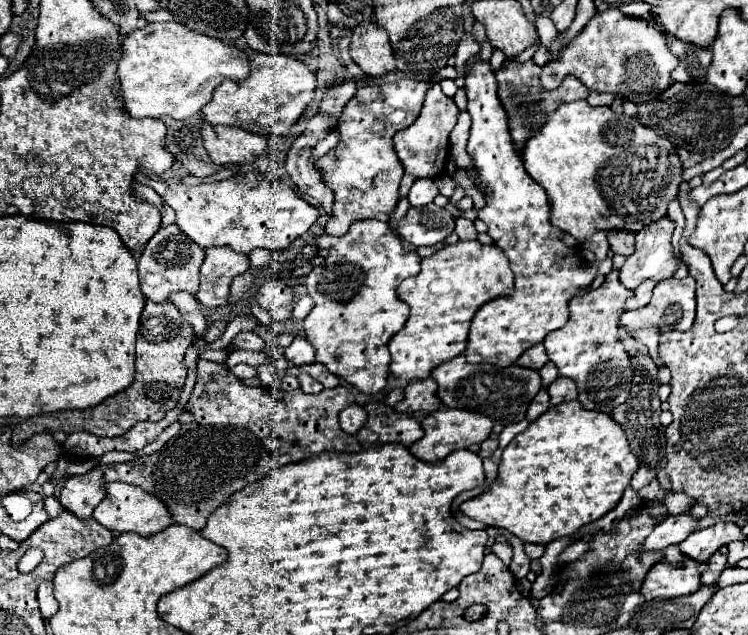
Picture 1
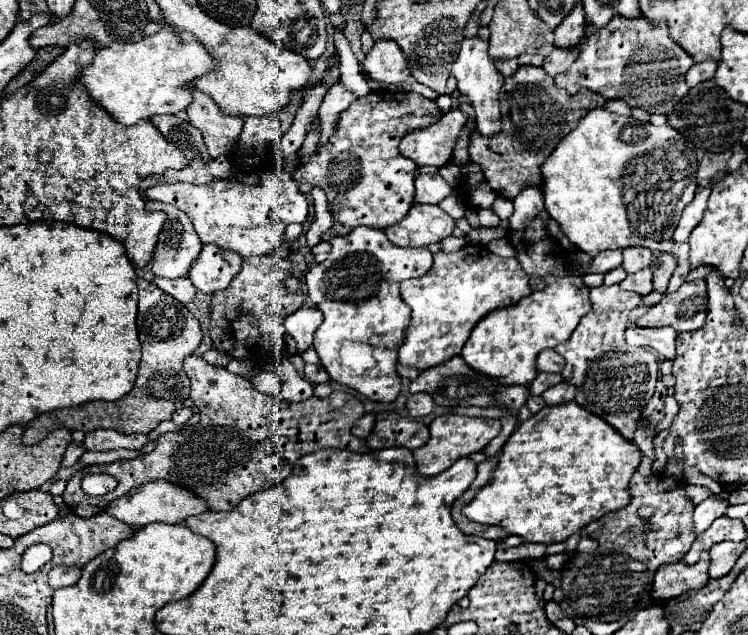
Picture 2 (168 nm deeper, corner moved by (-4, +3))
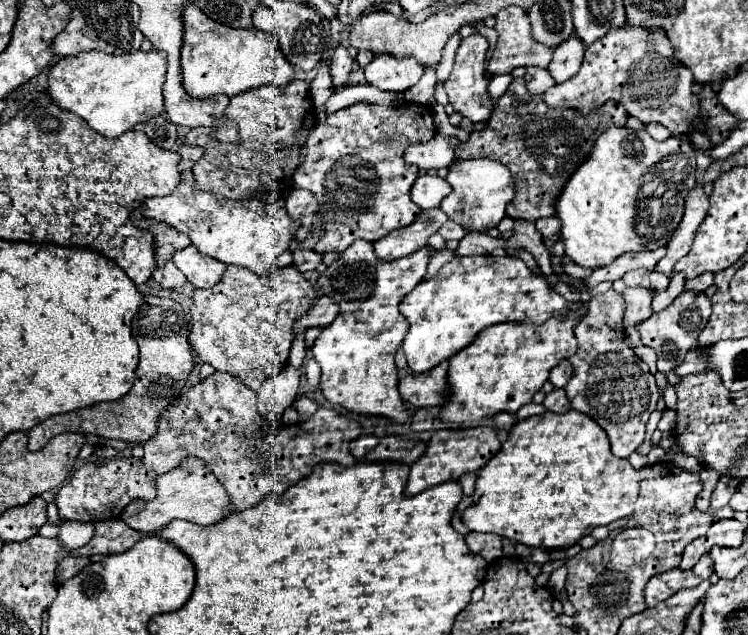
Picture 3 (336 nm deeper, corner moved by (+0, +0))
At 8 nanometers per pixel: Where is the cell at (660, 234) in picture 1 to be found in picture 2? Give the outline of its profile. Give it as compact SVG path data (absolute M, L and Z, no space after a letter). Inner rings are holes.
M649 266L645 270L637 272L637 274L629 274L619 286L623 290L631 290L631 292L637 292L641 296L647 296L647 284L651 284L651 276L653 276L653 272L651 272L651 266Z

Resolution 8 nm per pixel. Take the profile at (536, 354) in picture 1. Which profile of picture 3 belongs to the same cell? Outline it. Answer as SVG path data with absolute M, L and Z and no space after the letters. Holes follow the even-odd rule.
M565 359L565 361L559 361L551 371L549 371L549 381L555 385L555 387L563 387L567 383L567 379L571 377L573 369L571 369L571 363Z

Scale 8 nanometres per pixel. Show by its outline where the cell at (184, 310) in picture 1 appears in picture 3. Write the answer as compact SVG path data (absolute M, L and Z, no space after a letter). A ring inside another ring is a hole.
M169 261L165 267L159 267L153 271L153 279L161 289L177 289L187 283L185 275L175 267L173 261Z

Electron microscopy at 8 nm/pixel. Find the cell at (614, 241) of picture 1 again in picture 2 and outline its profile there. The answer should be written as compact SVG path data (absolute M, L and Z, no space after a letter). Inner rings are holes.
M637 246L633 250L623 250L623 268L625 268L627 274L633 274L637 270L647 268L651 258L653 258L653 252L645 250L641 246Z

